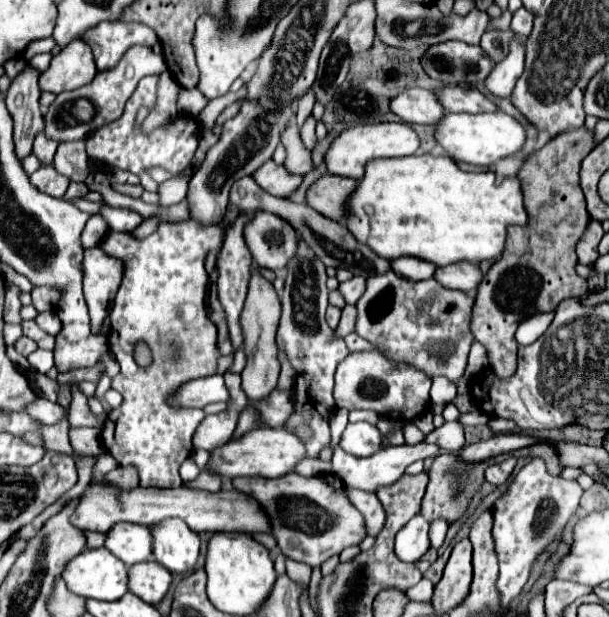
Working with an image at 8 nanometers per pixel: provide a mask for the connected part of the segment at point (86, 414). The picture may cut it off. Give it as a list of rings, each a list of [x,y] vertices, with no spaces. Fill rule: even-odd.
[[[71,385],[71,407],[69,407],[69,425],[71,427],[97,427],[97,419],[91,415],[87,397],[81,393],[79,385]]]

